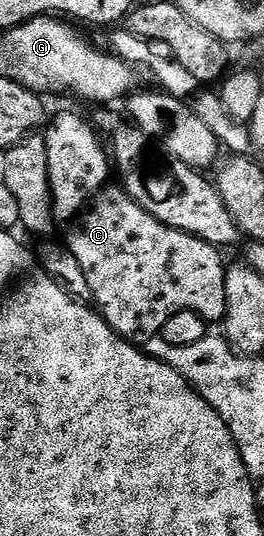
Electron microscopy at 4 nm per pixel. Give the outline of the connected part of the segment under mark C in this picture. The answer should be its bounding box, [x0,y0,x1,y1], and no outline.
[43,112,228,346]

